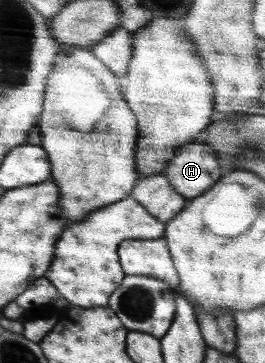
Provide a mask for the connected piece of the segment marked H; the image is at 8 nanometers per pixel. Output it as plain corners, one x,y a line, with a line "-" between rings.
197,142
188,143
178,150
162,174
174,190
187,199
206,192
222,177
214,149
206,143

